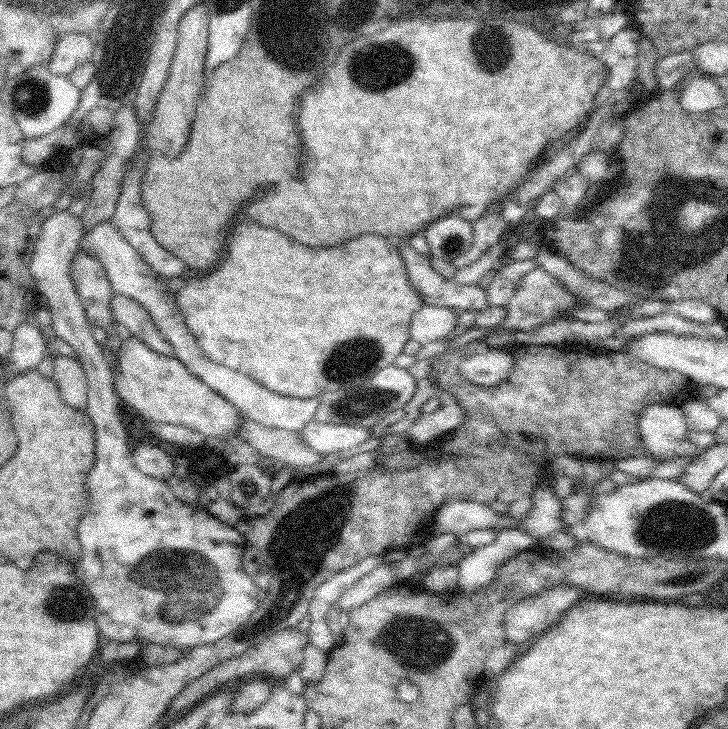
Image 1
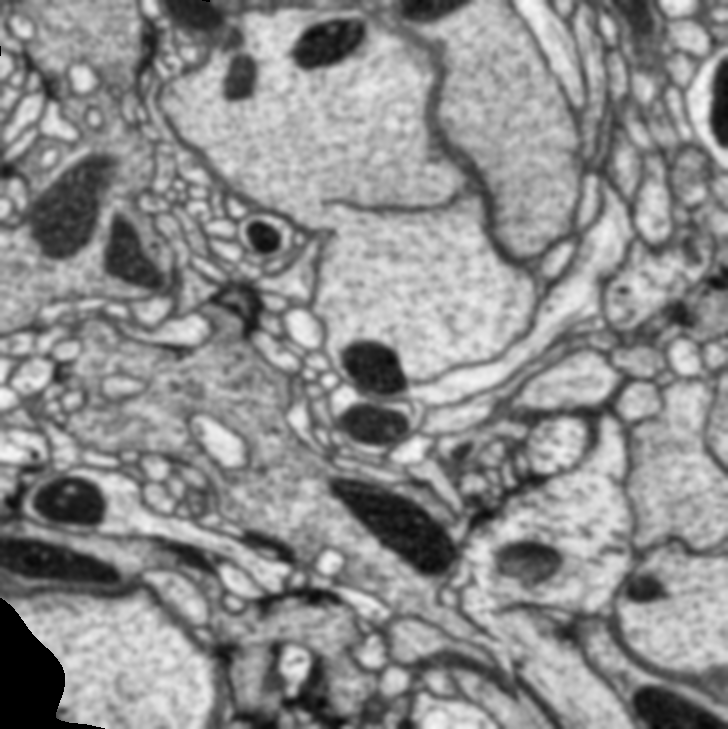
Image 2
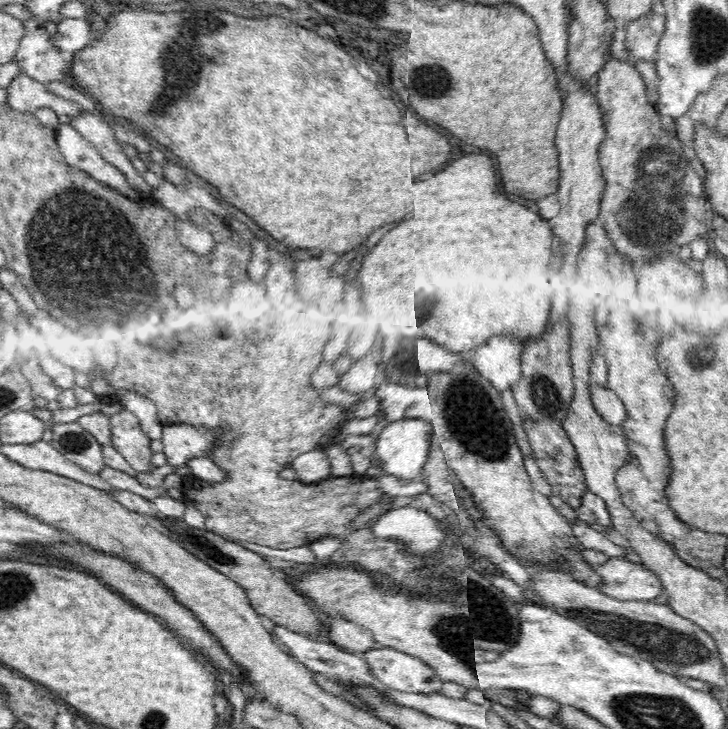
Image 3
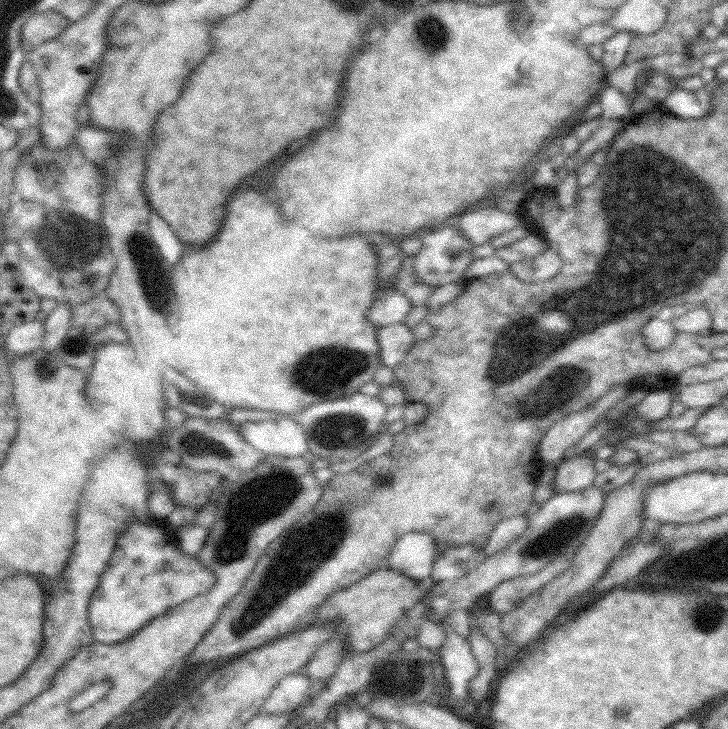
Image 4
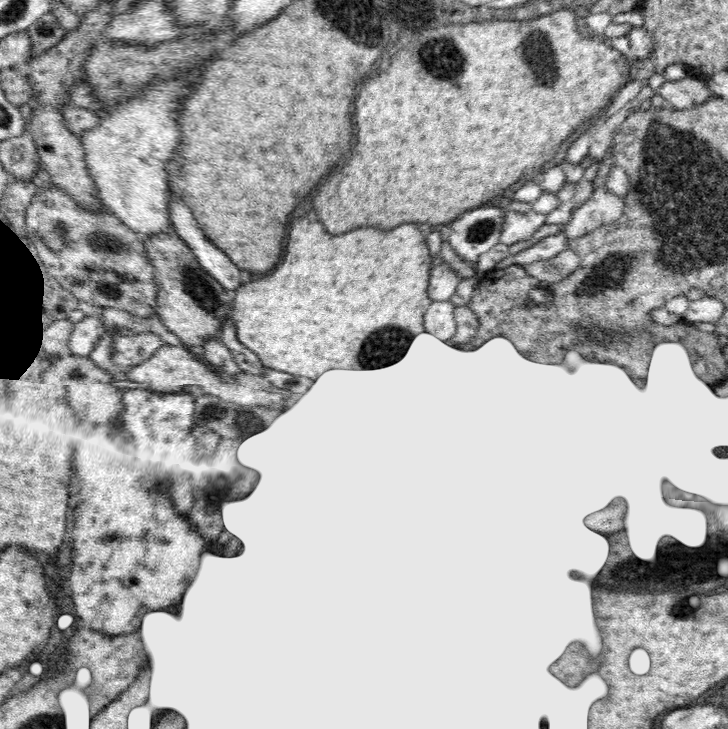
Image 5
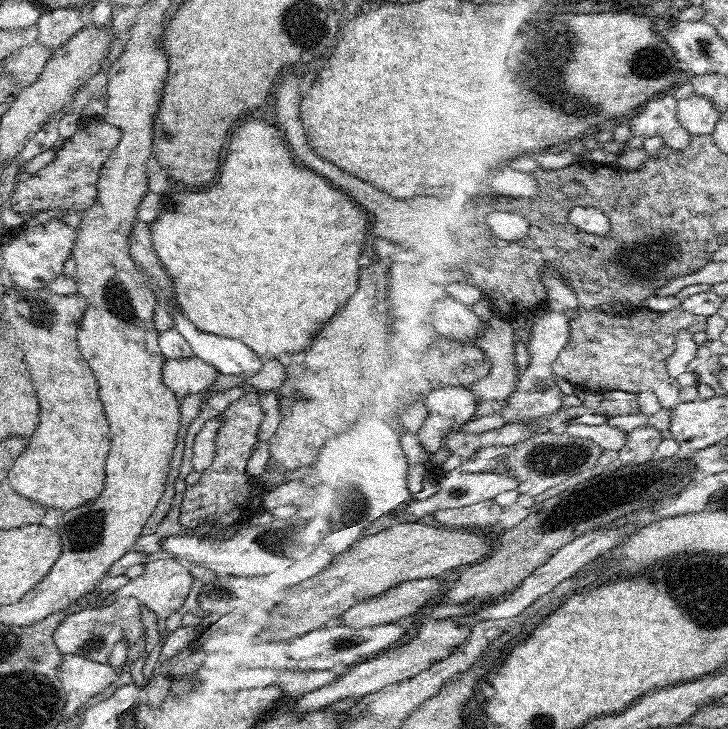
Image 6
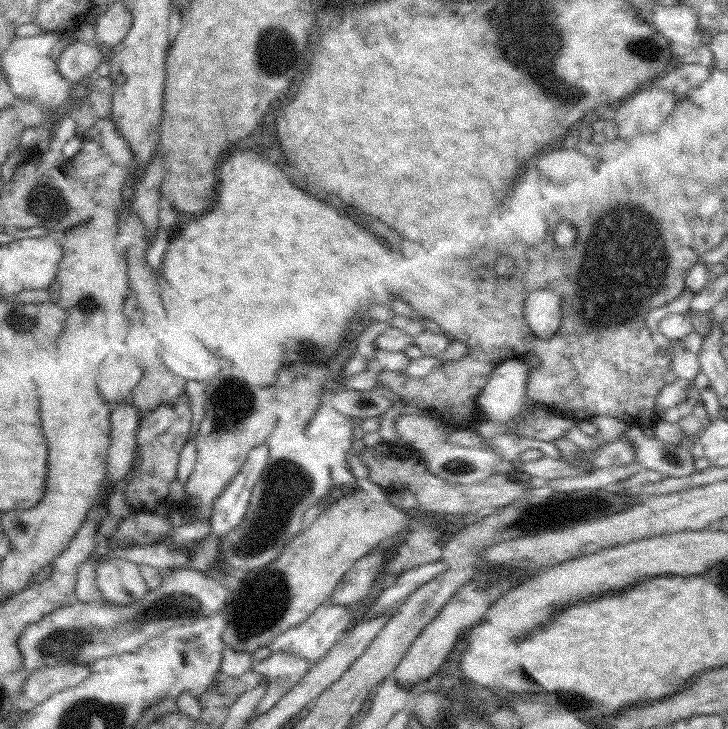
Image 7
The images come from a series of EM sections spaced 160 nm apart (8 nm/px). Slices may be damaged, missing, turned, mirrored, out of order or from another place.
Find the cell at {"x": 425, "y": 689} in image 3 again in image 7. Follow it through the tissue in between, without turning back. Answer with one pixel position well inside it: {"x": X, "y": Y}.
{"x": 312, "y": 641}

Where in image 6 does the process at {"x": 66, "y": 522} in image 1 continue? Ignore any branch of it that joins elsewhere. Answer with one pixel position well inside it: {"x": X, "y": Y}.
{"x": 64, "y": 469}

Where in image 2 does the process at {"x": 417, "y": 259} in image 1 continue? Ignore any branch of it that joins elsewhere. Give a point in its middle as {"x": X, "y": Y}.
{"x": 296, "y": 285}

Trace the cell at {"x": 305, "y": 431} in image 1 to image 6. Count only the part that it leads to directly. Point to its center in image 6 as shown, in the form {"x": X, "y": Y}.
{"x": 229, "y": 357}

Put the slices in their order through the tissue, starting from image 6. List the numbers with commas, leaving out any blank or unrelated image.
6, 7, 3, 4, 5, 2, 1

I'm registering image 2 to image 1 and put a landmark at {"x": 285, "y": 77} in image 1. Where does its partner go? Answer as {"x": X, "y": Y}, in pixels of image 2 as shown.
{"x": 452, "y": 29}

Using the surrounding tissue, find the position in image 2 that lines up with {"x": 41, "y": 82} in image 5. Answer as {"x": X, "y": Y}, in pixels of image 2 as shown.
{"x": 647, "y": 63}

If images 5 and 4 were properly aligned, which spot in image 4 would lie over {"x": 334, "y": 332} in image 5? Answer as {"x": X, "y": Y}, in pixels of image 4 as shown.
{"x": 267, "y": 356}

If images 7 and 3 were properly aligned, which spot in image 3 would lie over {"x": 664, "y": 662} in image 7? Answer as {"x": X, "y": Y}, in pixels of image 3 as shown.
{"x": 93, "y": 674}

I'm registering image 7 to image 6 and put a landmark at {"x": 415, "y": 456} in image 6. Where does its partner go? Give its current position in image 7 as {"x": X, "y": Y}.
{"x": 372, "y": 449}

